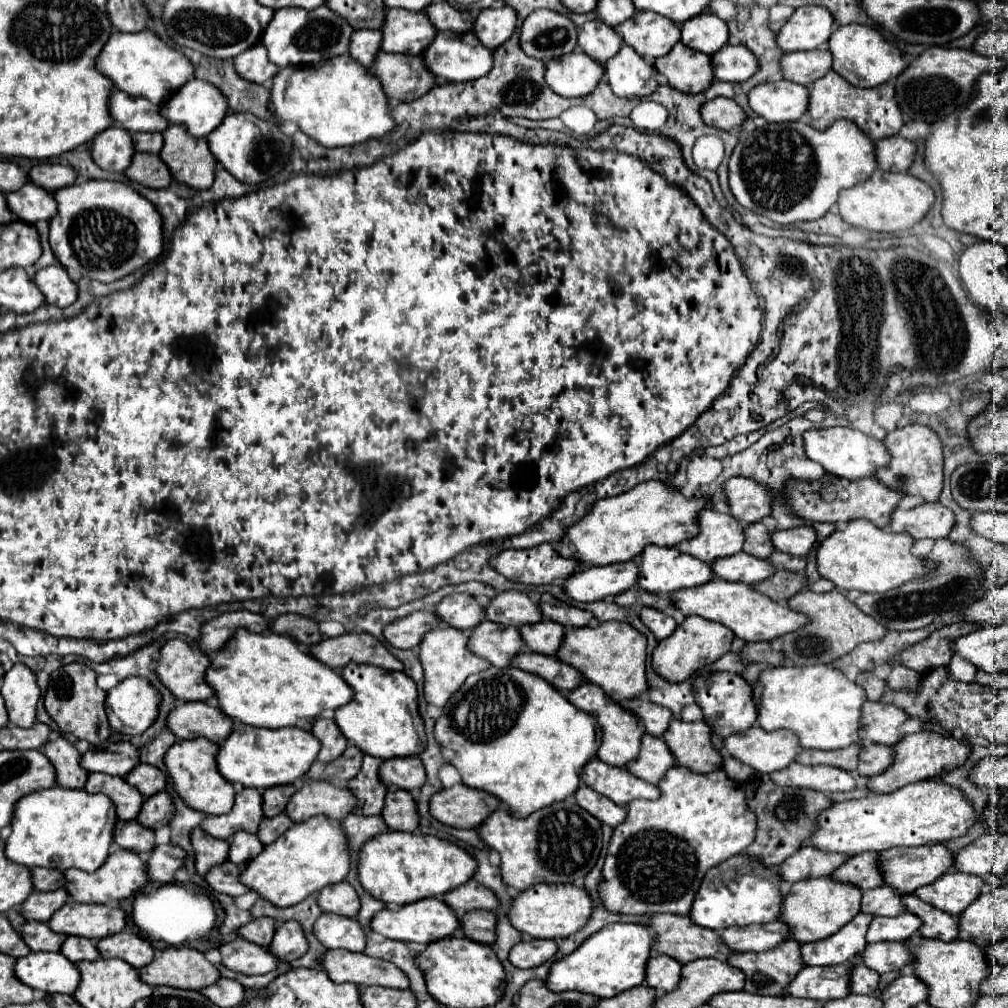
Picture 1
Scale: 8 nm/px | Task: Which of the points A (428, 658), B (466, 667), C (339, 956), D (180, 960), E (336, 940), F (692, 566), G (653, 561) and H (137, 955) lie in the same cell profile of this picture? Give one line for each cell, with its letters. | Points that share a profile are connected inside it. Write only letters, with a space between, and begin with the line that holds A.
A B
C
D
E
F G
H

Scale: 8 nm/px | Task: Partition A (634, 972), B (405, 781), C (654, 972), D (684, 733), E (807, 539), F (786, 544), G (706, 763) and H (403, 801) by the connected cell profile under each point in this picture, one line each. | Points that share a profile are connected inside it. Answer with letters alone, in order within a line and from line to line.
A
B
C
D G
E F
H

